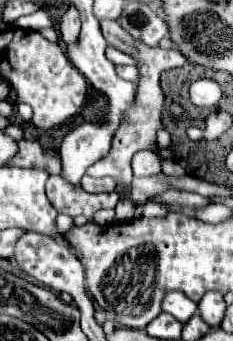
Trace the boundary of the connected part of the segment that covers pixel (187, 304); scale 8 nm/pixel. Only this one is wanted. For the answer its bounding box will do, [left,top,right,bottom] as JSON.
[162,291,196,323]

